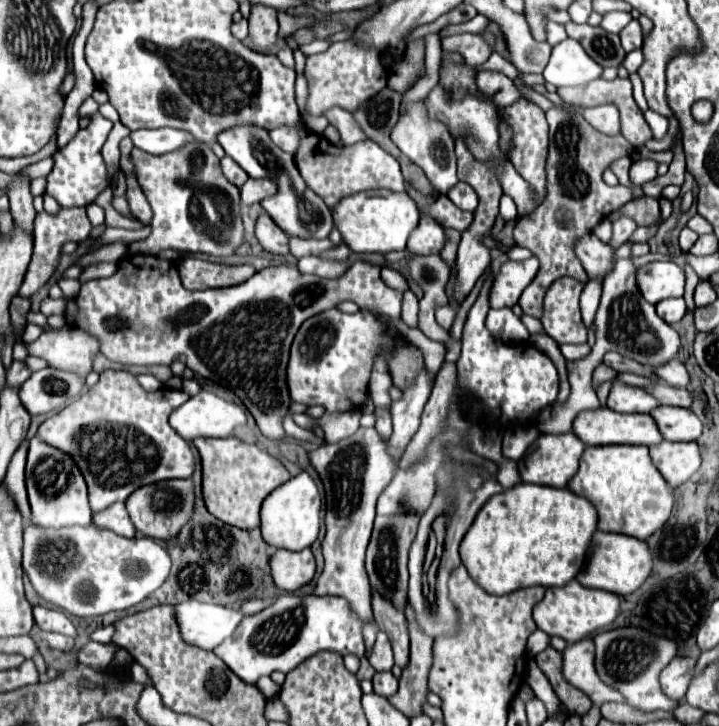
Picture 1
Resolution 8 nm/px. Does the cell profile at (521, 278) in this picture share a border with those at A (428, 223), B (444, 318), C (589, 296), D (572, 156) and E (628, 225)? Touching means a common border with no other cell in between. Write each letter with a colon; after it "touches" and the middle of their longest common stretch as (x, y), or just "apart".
A: apart
B: apart
C: apart
D: touches (533, 277)
E: apart

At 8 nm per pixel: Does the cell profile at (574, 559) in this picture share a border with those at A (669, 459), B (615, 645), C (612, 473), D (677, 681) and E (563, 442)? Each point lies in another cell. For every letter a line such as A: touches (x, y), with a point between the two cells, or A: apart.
A: apart
B: apart
C: touches (589, 502)
D: apart
E: touches (544, 485)

